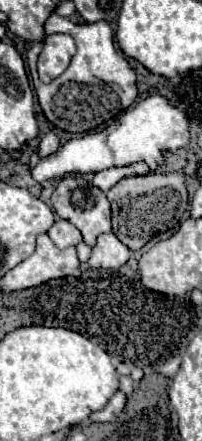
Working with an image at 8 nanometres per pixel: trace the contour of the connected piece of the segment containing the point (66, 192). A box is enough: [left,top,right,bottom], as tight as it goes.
[52,175,112,245]

